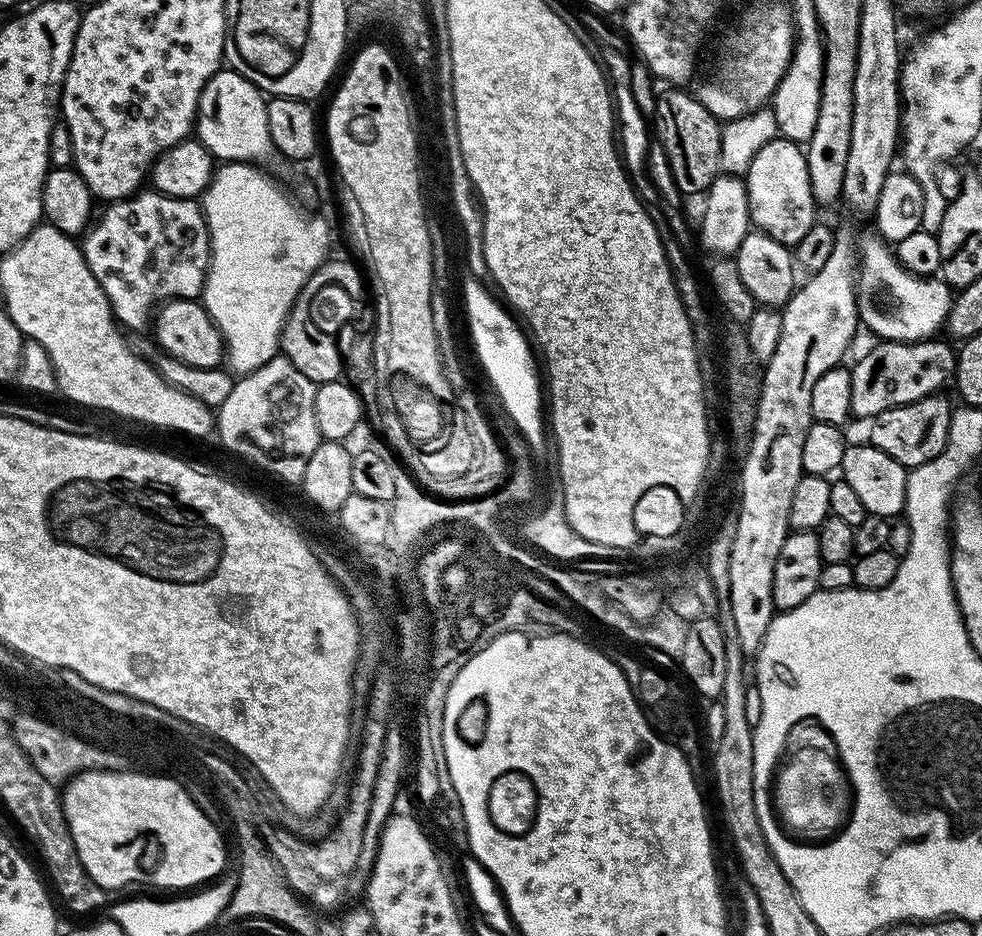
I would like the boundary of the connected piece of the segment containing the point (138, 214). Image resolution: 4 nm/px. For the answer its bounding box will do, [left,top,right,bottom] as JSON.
[83,190,212,332]

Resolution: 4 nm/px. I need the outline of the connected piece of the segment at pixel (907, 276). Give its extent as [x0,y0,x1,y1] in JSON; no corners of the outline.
[856,239,954,342]

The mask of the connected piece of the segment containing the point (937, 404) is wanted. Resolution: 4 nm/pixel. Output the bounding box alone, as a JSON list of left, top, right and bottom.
[867,394,953,470]

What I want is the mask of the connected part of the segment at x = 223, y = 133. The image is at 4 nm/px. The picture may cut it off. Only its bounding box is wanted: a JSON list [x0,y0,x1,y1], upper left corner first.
[195,70,274,162]

